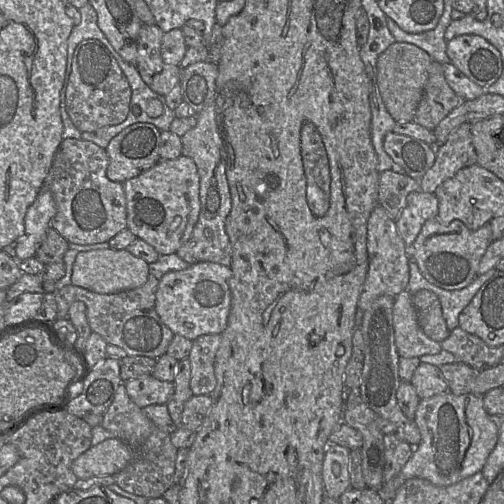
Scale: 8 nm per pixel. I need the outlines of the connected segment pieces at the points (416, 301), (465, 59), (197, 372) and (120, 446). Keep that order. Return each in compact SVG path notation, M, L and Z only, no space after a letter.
M418 290L413 294L413 304L418 322L424 333L437 342L446 339L450 331L442 313L438 296L429 290Z
M459 35L446 42L450 62L481 87L493 84L502 73L500 52L479 35Z
M204 334L193 340L188 359L191 365L190 388L193 395L210 394L216 386L215 357L221 334Z
M108 438L92 445L78 456L71 468L78 479L114 475L124 469L132 459L128 444L119 438Z

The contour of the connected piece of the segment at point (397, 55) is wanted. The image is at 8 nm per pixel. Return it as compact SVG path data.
M394 42L376 62L377 86L383 103L396 123L411 122L422 98L432 59L423 49L407 42Z

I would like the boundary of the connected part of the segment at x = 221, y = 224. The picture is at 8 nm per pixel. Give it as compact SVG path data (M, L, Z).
M215 101L197 114L196 125L181 136L182 155L193 159L200 177L200 213L189 240L176 254L189 264L215 262L230 266L232 260L231 243L226 232L225 222L231 210L231 195L222 160L222 139L216 123Z

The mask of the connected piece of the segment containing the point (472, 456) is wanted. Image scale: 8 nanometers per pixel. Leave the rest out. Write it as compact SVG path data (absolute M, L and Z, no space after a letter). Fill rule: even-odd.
M448 391L423 399L418 405L414 421L420 430L421 442L418 446L413 446L411 458L397 476L404 478L403 482L411 478L422 478L437 486L455 484L481 472L498 441L499 430L484 409L483 396L473 393L455 395Z

